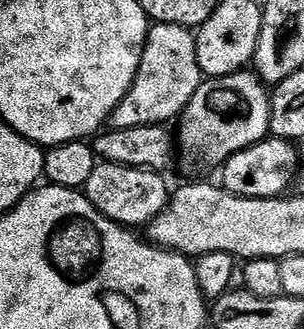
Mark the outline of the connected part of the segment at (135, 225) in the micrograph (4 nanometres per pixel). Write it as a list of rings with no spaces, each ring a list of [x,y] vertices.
[[[100,162],[84,189],[88,202],[100,210],[112,222],[131,230],[141,229],[155,220],[166,208],[172,195],[171,185],[166,185],[167,177],[153,168],[133,168],[128,165],[116,165]]]

